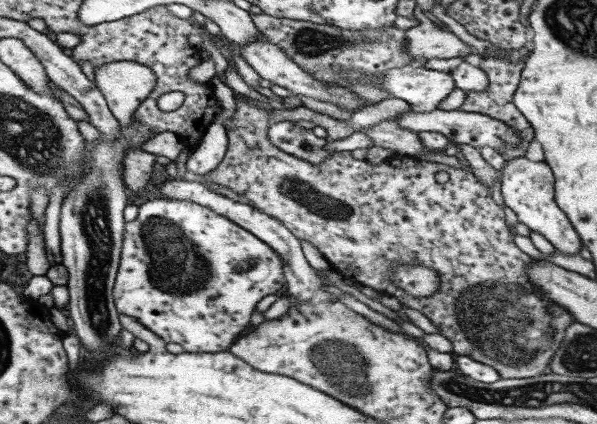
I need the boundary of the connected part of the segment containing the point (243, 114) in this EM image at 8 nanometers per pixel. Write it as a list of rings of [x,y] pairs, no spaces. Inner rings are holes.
[[[235,96],[236,111],[235,115],[224,123],[225,132],[228,136],[228,145],[223,160],[219,166],[207,174],[203,174],[203,178],[207,182],[215,182],[221,186],[227,186],[231,190],[237,192],[245,197],[245,200],[250,200],[251,206],[255,207],[258,211],[265,213],[281,221],[299,240],[305,239],[311,242],[313,246],[317,247],[319,252],[329,262],[331,268],[339,272],[343,278],[349,278],[357,284],[365,284],[370,286],[378,293],[395,296],[400,304],[405,304],[407,308],[419,310],[421,314],[427,316],[431,323],[439,327],[439,333],[444,338],[447,338],[453,344],[453,353],[456,355],[469,356],[472,360],[487,364],[497,370],[501,379],[512,378],[531,378],[549,372],[548,366],[553,359],[554,353],[564,340],[566,329],[574,324],[575,320],[571,316],[571,312],[567,312],[563,306],[551,302],[551,300],[541,300],[541,296],[535,292],[535,286],[531,284],[529,276],[527,276],[527,267],[529,261],[533,261],[531,256],[521,251],[513,241],[514,232],[508,228],[505,220],[505,212],[503,208],[495,203],[491,197],[491,189],[487,183],[481,182],[477,179],[477,175],[473,173],[471,165],[463,162],[462,168],[455,168],[443,163],[435,163],[427,160],[419,159],[409,155],[395,154],[385,159],[380,164],[372,164],[367,159],[358,160],[351,155],[351,151],[334,152],[329,159],[321,161],[321,163],[310,163],[307,160],[297,158],[295,155],[283,152],[277,146],[273,146],[269,142],[267,136],[267,129],[271,125],[269,121],[269,114],[271,112],[255,106],[247,101],[242,100],[240,96]],[[443,170],[449,174],[449,180],[445,183],[439,183],[435,179],[435,174]],[[397,265],[425,265],[435,269],[437,275],[441,277],[441,288],[437,288],[437,292],[429,298],[415,298],[409,296],[405,290],[397,288],[397,284],[393,284],[391,280],[391,273],[393,267]]]

